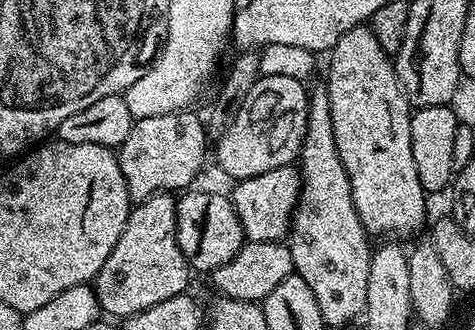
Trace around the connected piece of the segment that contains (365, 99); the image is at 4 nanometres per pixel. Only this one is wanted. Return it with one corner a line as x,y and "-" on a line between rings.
362,25
343,33
339,41
334,45
332,51
328,52
329,59
329,83
327,90
329,92
329,104
331,105
331,125
335,129
335,145
339,149
339,157
347,169
347,177
351,181
351,193
355,201
355,209
359,213
359,221
364,225
366,232
374,236
385,235
381,237
401,237
397,235
409,235
412,231
417,231
425,223
425,199
427,193
423,185
419,185
419,173
415,173
415,157
411,157
411,104
405,97
405,90
401,88
401,82
397,80
397,69
394,60
379,45
375,37
372,26

